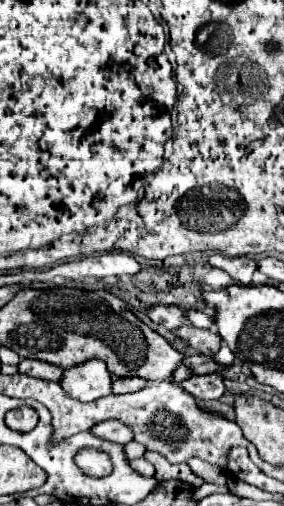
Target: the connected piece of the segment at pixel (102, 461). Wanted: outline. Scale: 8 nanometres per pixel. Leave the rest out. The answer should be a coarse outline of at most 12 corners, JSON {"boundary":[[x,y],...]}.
{"boundary":[[82,450],[76,464],[90,476],[106,476],[110,458],[98,450]]}

